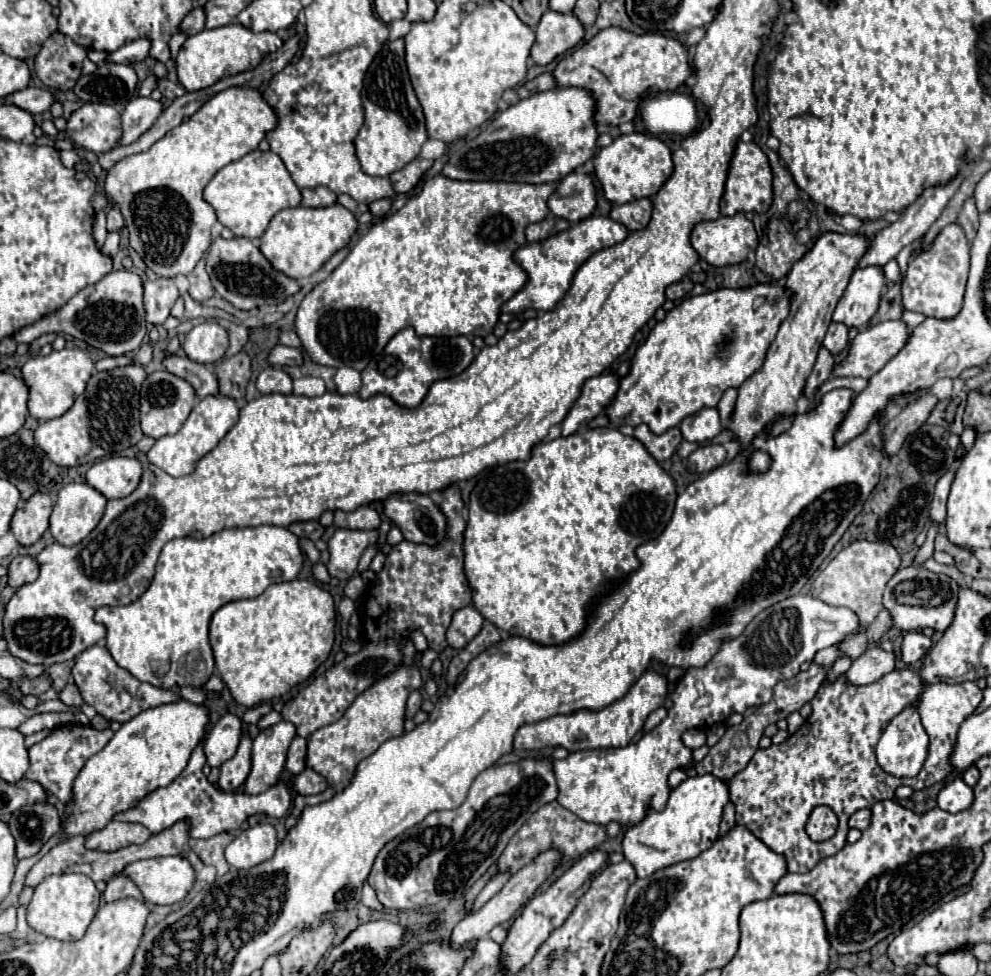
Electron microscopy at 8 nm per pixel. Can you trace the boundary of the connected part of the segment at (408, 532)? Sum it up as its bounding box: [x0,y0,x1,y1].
[383,495,445,545]

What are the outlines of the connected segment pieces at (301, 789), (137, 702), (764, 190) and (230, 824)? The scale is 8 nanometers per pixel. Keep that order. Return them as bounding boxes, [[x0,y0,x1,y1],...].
[[291,769,327,795],[71,647,179,723],[721,141,773,215],[113,745,291,839]]

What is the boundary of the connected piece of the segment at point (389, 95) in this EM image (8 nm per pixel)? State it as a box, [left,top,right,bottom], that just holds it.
[353,39,427,177]

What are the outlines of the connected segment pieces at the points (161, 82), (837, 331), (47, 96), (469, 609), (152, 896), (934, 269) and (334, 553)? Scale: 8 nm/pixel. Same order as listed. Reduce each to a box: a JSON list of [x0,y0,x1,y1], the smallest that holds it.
[[157,79,185,101],[823,323,849,353],[1,87,55,113],[447,605,483,649],[117,855,195,905],[903,225,969,319],[327,529,377,579]]

